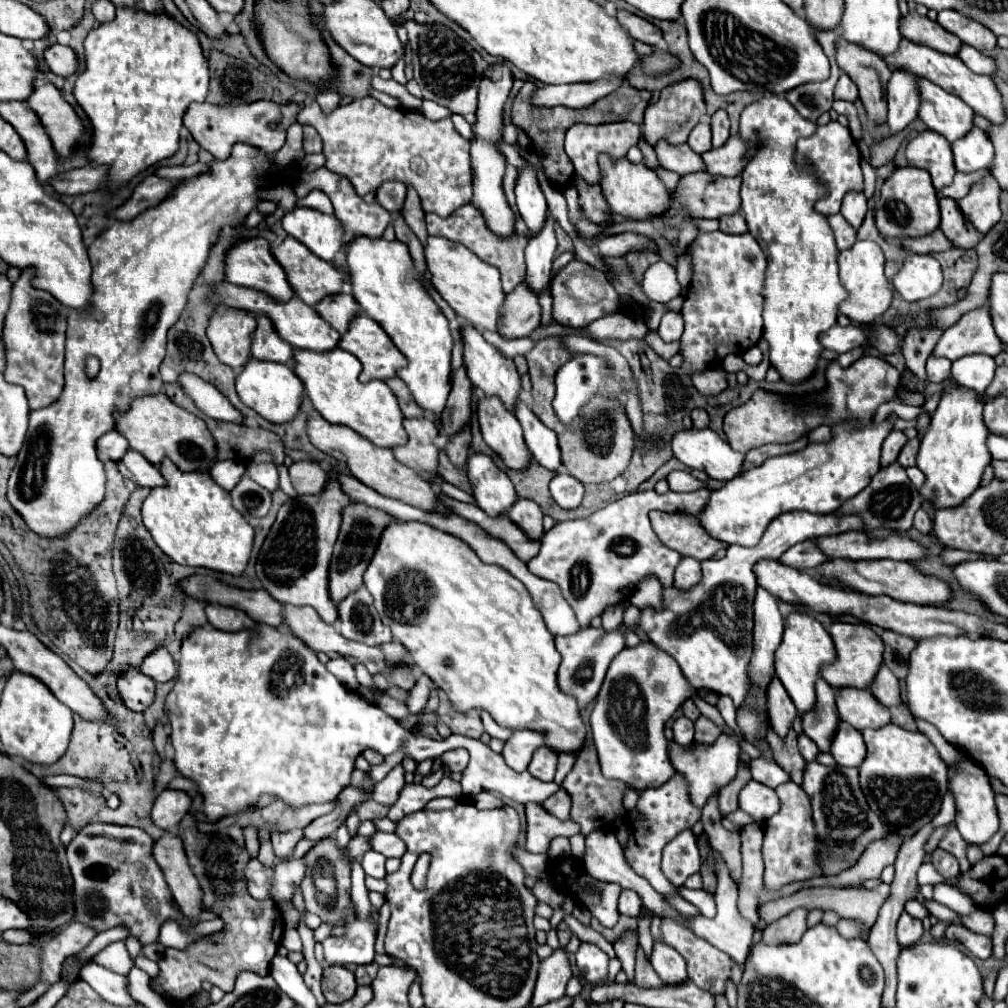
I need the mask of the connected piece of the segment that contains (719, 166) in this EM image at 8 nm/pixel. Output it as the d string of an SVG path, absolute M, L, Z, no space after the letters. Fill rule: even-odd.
M739 135L729 137L725 145L713 147L701 155L705 163L705 173L709 175L739 175L743 169L743 157L749 153L751 145L747 141L741 141Z

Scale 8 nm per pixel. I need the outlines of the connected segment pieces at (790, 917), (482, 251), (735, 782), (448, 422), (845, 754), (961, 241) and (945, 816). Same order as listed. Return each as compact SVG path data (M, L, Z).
M793 909L785 917L763 929L763 941L775 945L799 941L805 931L807 931L807 909Z
M463 205L461 209L457 209L455 213L451 213L447 219L441 219L433 213L425 215L427 219L427 231L429 235L443 235L451 241L463 243L465 247L469 247L473 253L477 253L483 261L495 265L501 271L501 281L503 281L503 289L505 293L511 293L517 283L521 283L521 279L525 277L525 259L523 259L523 249L525 249L525 237L517 233L517 237L513 237L513 241L509 241L509 245L505 245L505 241L493 241L493 233L489 233L489 229L485 229L485 221L481 221L481 215L473 209L473 205Z
M739 761L739 771L737 771L737 775L725 785L725 789L719 791L719 809L721 809L721 815L737 809L739 791L741 791L749 781L751 781L751 771L749 771L747 763Z
M465 367L455 371L453 389L447 399L447 405L441 413L441 431L445 435L455 435L465 429L465 423L471 415L471 381L465 373Z
M841 721L839 729L833 737L831 755L843 767L859 767L867 757L867 747L865 747L861 731L857 731L851 725L845 725Z
M941 197L941 231L953 241L955 247L971 249L981 241L981 233L963 217L957 199L951 197Z
M951 791L945 795L945 799L943 799L943 807L941 807L941 811L939 811L939 815L933 819L933 825L935 827L941 827L941 825L947 825L947 823L951 823L955 819L955 801L953 801L953 795L951 795Z

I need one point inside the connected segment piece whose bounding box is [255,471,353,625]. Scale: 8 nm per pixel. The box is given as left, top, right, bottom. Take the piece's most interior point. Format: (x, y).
(292, 565)

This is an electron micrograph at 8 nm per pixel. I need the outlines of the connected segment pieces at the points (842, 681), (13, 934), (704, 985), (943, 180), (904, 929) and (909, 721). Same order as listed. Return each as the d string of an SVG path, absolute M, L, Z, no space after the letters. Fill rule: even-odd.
M835 623L829 629L829 635L835 641L835 649L837 649L837 661L833 665L825 665L821 669L821 677L835 689L841 687L857 687L857 689L867 689L875 675L877 669L883 665L883 651L885 651L885 643L881 641L881 637L869 627L869 625L851 625L851 623Z
M21 929L5 931L5 933L1 933L1 939L7 941L7 943L35 943L35 941L29 937L29 933L25 933L25 931L21 931Z
M663 919L663 941L675 947L687 961L687 971L693 983L709 993L723 993L725 981L731 975L731 957L709 945L705 939L689 933L685 925Z
M925 129L915 139L911 139L907 143L905 155L911 167L929 171L933 179L933 187L937 191L943 191L947 185L951 185L957 173L951 145L945 141L945 137L941 137L931 129Z
M901 913L899 921L897 921L897 941L903 947L911 947L915 945L923 935L923 925L919 919L913 919L909 913Z
M905 705L891 709L891 723L895 723L895 725L901 725L903 729L909 729L909 731L917 731L915 719L911 717L911 713L907 711L907 707L905 707Z

